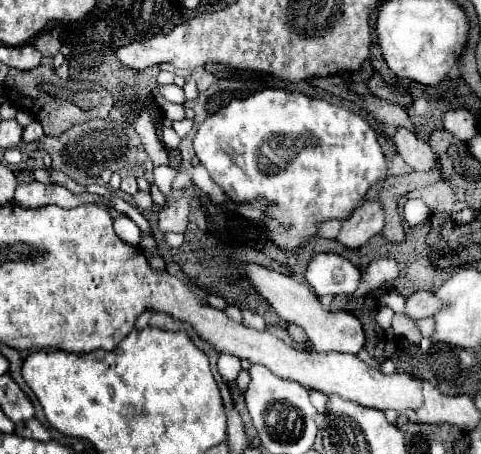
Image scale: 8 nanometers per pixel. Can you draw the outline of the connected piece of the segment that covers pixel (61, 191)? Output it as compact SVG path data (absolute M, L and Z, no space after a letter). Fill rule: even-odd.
M26 182L16 188L16 202L26 208L38 208L38 204L58 204L60 208L74 208L86 204L84 194L72 194L68 188L58 184L42 184L42 182Z

